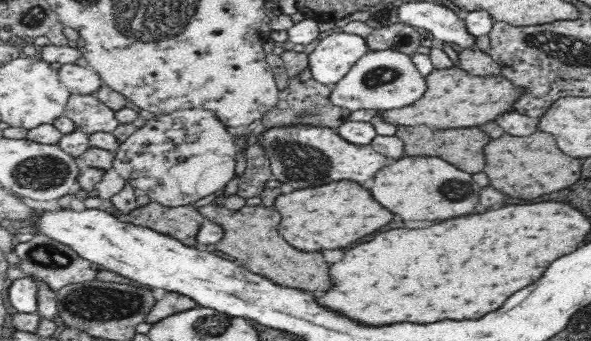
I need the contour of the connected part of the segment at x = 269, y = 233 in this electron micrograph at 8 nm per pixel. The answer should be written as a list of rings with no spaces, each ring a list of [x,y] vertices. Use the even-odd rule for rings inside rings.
[[[214,203],[198,206],[196,209],[206,220],[213,221],[224,229],[224,238],[215,246],[226,255],[231,255],[242,266],[250,271],[267,277],[284,287],[304,289],[305,291],[328,291],[332,287],[330,281],[330,265],[324,261],[320,253],[304,253],[290,247],[280,237],[280,213],[266,206],[244,206],[238,211],[230,211],[224,206]]]

